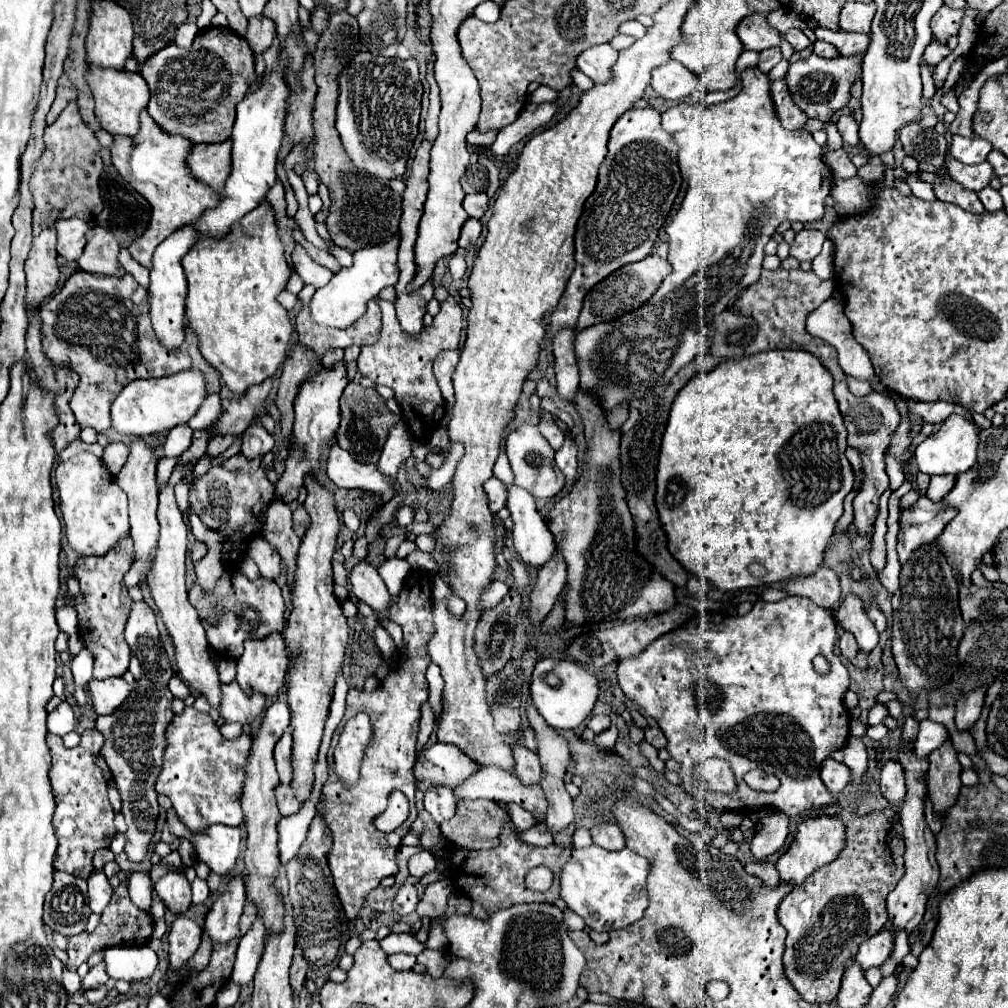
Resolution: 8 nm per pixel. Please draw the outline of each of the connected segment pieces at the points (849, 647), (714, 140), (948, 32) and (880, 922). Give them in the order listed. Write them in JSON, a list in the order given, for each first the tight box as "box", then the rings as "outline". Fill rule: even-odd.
[{"box":[839,633,859,659],"outline":[[[843,633],[843,635],[841,635],[841,639],[839,639],[839,649],[841,649],[841,653],[843,653],[847,659],[853,659],[853,657],[857,655],[857,651],[859,651],[859,647],[857,647],[857,643],[855,643],[855,637],[853,637],[851,633]]]},{"box":[575,69,833,413],"outline":[[[747,69],[743,71],[743,91],[729,99],[729,101],[723,101],[723,103],[717,103],[717,105],[705,105],[700,103],[694,107],[698,112],[698,121],[696,125],[693,125],[693,133],[679,133],[675,135],[677,141],[679,141],[679,167],[681,167],[681,174],[688,176],[688,189],[677,211],[677,215],[673,217],[671,225],[667,227],[667,235],[669,235],[669,263],[673,263],[673,271],[671,275],[667,275],[667,279],[663,279],[659,291],[655,291],[655,295],[651,299],[647,299],[645,307],[639,307],[611,323],[599,323],[599,325],[591,325],[587,329],[583,329],[577,337],[575,337],[575,359],[577,359],[577,365],[579,365],[579,373],[581,373],[581,387],[583,391],[591,391],[591,395],[595,395],[599,399],[599,405],[603,409],[603,413],[609,413],[613,407],[617,405],[623,405],[623,403],[629,403],[629,405],[637,405],[643,401],[643,395],[647,395],[647,391],[653,391],[655,387],[671,381],[677,371],[691,363],[697,355],[705,355],[709,353],[709,347],[711,347],[711,337],[715,335],[715,329],[711,327],[711,321],[715,315],[723,313],[733,301],[735,297],[745,289],[749,287],[751,283],[755,283],[761,275],[761,269],[763,269],[763,259],[765,259],[765,245],[767,241],[771,239],[771,235],[775,233],[777,225],[781,221],[801,221],[801,223],[807,223],[807,221],[815,221],[823,215],[823,209],[825,209],[825,199],[831,195],[831,187],[833,187],[833,173],[829,171],[829,167],[823,163],[823,157],[821,157],[821,145],[815,143],[813,135],[805,129],[795,129],[795,131],[787,131],[779,125],[779,119],[775,117],[775,111],[773,111],[773,103],[769,101],[769,77],[757,69]],[[605,341],[611,341],[609,343],[609,351],[611,353],[605,353],[603,355],[603,343]]]},{"box":[931,5,965,41],"outline":[[[943,5],[935,17],[931,19],[931,31],[939,41],[947,41],[951,35],[957,35],[961,27],[961,19],[965,15],[965,9],[951,9]]]},{"box":[777,807,905,1003],"outline":[[[891,807],[851,821],[839,857],[819,867],[803,887],[795,887],[779,903],[777,919],[787,929],[785,975],[809,1003],[827,1003],[837,997],[841,977],[853,963],[859,945],[883,931],[887,923],[885,899],[903,877],[905,855],[905,845],[893,829],[895,821],[897,813]]]}]

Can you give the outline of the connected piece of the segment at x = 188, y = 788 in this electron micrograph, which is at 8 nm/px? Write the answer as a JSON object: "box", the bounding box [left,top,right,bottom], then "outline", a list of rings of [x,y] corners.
{"box":[155,707,251,835],"outline":[[[185,707],[181,715],[173,717],[165,737],[165,761],[155,787],[157,793],[165,793],[173,801],[173,809],[189,833],[197,835],[215,823],[233,827],[243,825],[245,813],[241,807],[241,791],[245,783],[245,763],[251,749],[251,737],[243,733],[235,741],[223,739],[211,717],[193,707]]]}

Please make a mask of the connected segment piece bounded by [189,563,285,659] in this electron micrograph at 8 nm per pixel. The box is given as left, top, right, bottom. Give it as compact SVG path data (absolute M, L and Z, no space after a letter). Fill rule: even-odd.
M225 565L223 577L209 595L203 593L201 587L195 583L193 591L189 591L189 601L199 611L199 619L207 631L209 647L221 659L239 659L243 643L247 639L263 639L283 629L285 603L277 583L261 577L257 581L247 581L237 571L237 565Z

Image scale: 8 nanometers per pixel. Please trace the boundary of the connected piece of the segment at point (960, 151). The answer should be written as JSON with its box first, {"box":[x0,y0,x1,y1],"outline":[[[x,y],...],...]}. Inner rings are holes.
{"box":[949,135,993,165],"outline":[[[959,135],[953,137],[953,143],[951,143],[951,147],[949,147],[951,155],[953,155],[957,161],[965,163],[965,165],[983,163],[985,157],[987,157],[987,153],[989,153],[991,149],[993,149],[991,143],[985,141],[985,139],[981,139],[981,137],[967,139],[967,137],[959,137]]]}

